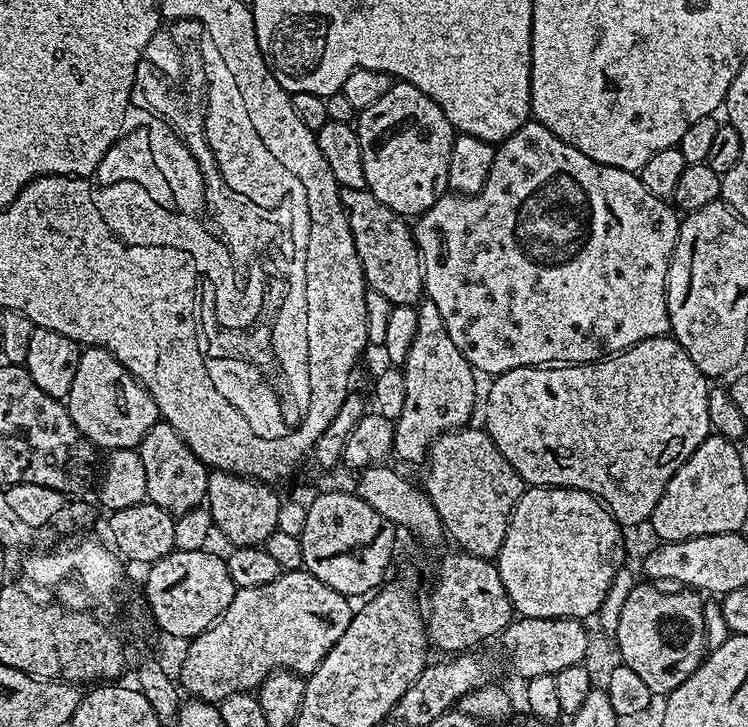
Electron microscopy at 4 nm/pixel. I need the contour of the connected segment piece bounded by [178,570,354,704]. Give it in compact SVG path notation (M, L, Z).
M281 571L274 582L266 582L266 586L250 586L237 588L230 606L220 616L215 624L202 634L187 641L184 661L180 664L178 684L189 697L204 700L207 704L216 704L230 698L230 694L252 692L259 689L260 683L271 672L296 672L305 678L312 675L313 670L320 665L322 658L330 654L334 642L346 634L346 626L350 626L354 611L349 597L338 594L326 582L318 582L309 572Z

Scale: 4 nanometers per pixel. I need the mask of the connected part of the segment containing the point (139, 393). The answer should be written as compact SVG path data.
M85 347L80 354L78 370L66 407L74 426L97 449L139 449L142 438L160 420L160 411L154 398L105 348Z

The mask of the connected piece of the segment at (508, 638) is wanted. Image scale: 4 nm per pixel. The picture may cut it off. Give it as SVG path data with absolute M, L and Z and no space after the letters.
M554 618L513 619L504 629L504 652L508 655L508 664L525 681L542 674L555 676L558 670L566 670L566 666L581 663L588 652L588 632L579 620L555 620Z

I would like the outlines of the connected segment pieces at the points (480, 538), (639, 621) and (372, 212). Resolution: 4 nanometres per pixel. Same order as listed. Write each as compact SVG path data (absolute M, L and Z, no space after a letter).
M472 427L443 432L433 442L422 488L434 504L445 533L452 535L460 543L457 545L471 556L492 560L502 550L512 512L526 485L483 427Z
M643 582L637 588L632 588L628 592L628 597L624 600L624 605L620 608L620 617L616 620L616 648L620 651L619 659L634 674L642 677L642 682L650 686L650 690L657 697L667 697L698 666L704 661L706 655L706 641L704 639L704 609L705 601L702 602L701 593L695 590L672 590L676 592L663 592L663 587L657 586L652 582Z
M341 188L340 201L348 211L350 230L354 234L354 250L362 262L362 274L369 289L379 299L397 304L419 305L424 290L424 271L420 265L420 251L409 221L390 206L378 202L367 188Z

